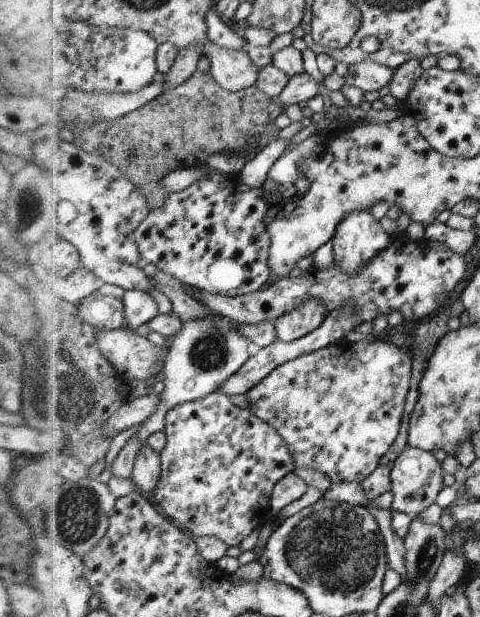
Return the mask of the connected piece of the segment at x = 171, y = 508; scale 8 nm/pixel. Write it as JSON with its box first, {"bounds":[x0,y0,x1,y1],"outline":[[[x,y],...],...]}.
{"bounds":[154,392,296,546],"outline":[[[214,392],[204,399],[191,401],[174,407],[171,413],[168,413],[167,427],[165,429],[168,435],[168,445],[163,451],[163,477],[158,483],[158,489],[154,491],[154,496],[160,507],[164,509],[164,515],[168,515],[178,527],[193,533],[195,537],[212,536],[224,539],[228,545],[243,546],[244,541],[249,540],[254,531],[261,529],[268,518],[273,517],[272,495],[275,494],[276,485],[282,481],[288,474],[296,469],[295,454],[292,453],[287,439],[271,423],[264,421],[259,415],[256,415],[252,409],[234,405],[231,395],[226,393]]]}

